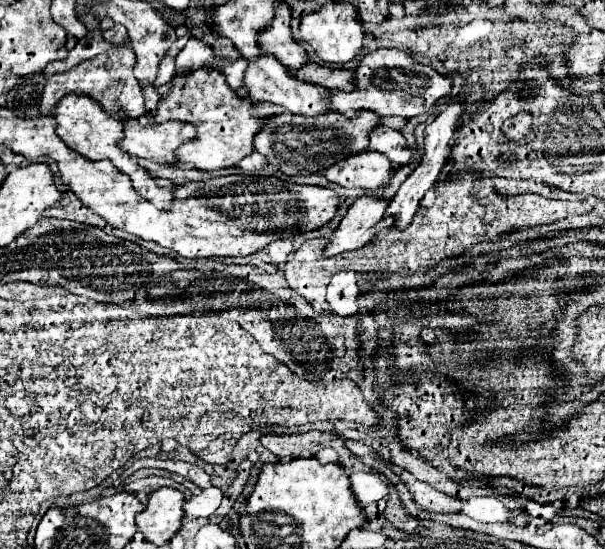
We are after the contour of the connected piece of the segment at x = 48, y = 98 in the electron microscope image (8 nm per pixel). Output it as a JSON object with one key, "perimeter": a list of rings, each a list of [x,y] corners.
{"perimeter":[[[112,45],[106,53],[94,57],[92,61],[82,61],[80,65],[76,65],[74,69],[66,71],[66,73],[56,73],[54,77],[48,79],[48,83],[44,87],[40,115],[50,117],[50,111],[54,111],[58,99],[62,99],[62,95],[70,95],[70,93],[90,95],[94,101],[102,103],[102,109],[108,115],[114,115],[120,121],[122,119],[138,119],[138,117],[146,115],[142,87],[132,73],[134,65],[136,65],[136,53],[132,51],[132,47]]]}

